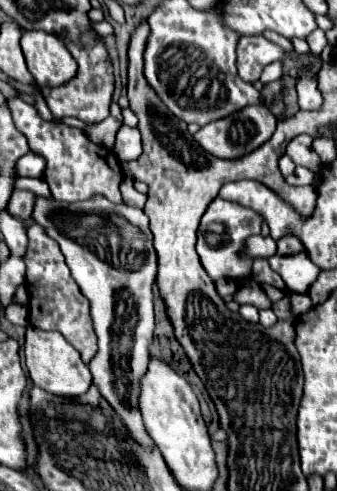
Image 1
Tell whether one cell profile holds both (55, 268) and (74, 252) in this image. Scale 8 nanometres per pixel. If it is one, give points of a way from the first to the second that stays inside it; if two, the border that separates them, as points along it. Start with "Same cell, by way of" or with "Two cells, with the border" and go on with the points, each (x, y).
Two cells, with the border (32, 222), (36, 222), (44, 227), (46, 233), (57, 241), (57, 246), (60, 246), (74, 281), (78, 284), (84, 297), (88, 299), (96, 337)

